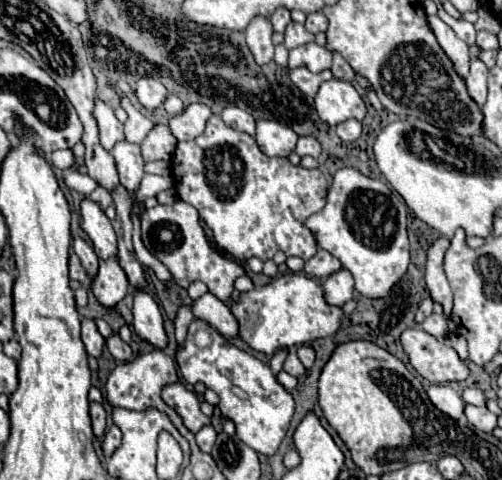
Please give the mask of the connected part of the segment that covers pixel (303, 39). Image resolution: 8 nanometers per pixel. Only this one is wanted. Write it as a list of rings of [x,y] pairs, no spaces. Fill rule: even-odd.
[[[294,21],[286,27],[284,37],[286,37],[284,45],[286,45],[288,49],[294,49],[294,47],[304,45],[304,43],[310,43],[310,41],[314,39],[314,35],[312,35],[310,31],[306,31],[306,27],[304,27],[302,23],[294,23]]]

